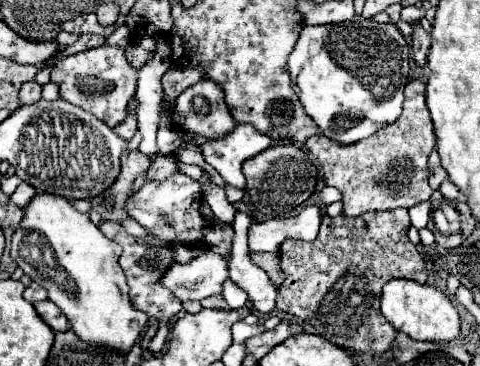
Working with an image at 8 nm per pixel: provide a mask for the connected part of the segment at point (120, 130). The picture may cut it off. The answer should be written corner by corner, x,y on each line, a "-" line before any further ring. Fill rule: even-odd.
130,100
128,108
130,108
128,118
122,124
118,124
116,128
112,128
122,140
132,140
136,134
136,104
132,104
132,100

